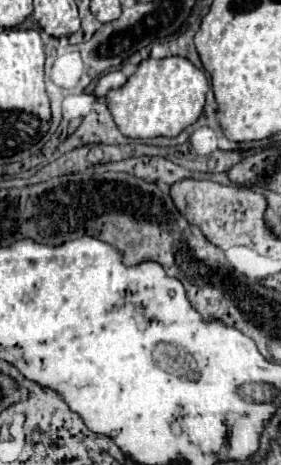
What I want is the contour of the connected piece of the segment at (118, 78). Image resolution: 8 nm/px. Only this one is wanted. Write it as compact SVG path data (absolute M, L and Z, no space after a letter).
M110 72L106 76L102 76L94 88L94 96L100 98L100 96L106 96L110 90L114 88L120 88L122 84L126 82L126 76L122 72Z

